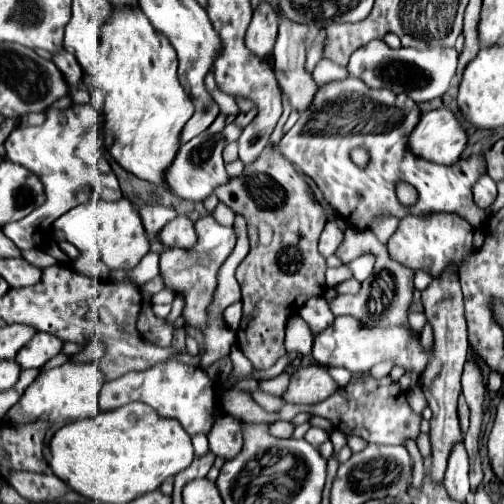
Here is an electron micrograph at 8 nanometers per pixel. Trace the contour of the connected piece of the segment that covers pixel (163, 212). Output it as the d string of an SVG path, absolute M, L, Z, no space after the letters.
M144 206L140 208L140 216L142 216L142 224L148 236L158 236L160 230L176 218L176 210L174 208L166 208L166 206Z

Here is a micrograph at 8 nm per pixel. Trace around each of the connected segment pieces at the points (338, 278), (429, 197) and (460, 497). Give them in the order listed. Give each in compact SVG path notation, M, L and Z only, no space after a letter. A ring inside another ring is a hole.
M340 266L340 268L328 268L326 272L326 284L328 286L334 286L334 284L340 284L342 280L348 280L352 274L346 266Z
M348 76L344 80L324 84L318 90L310 110L302 112L298 122L280 140L280 152L320 186L320 190L324 192L324 198L338 210L342 218L350 220L356 230L368 230L370 218L376 214L390 214L396 218L404 218L408 214L424 216L428 212L456 212L460 218L466 218L466 222L470 222L474 228L480 228L486 220L486 212L474 204L472 186L482 176L482 172L486 172L484 158L472 156L452 166L418 158L416 154L410 152L406 142L414 132L414 128L418 126L420 118L422 116L420 116L418 104L412 98L406 98L406 94L394 94L392 90L374 90L374 88L368 88L360 78ZM352 148L364 148L368 152L370 160L366 166L356 166L350 160ZM398 182L408 182L410 186L416 188L418 202L414 206L400 204L396 196Z
M456 444L444 478L444 488L456 502L470 502L470 482L468 482L468 456L464 444Z

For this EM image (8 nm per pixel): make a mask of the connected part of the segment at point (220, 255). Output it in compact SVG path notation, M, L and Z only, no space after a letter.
M204 216L196 222L196 232L198 232L198 244L192 250L180 250L174 248L172 252L164 252L160 258L160 274L164 278L164 284L186 298L184 306L184 316L188 322L192 322L196 328L204 326L206 322L206 308L212 300L212 292L216 288L216 272L220 264L228 258L236 244L236 234L232 228L226 228L214 220L214 216Z

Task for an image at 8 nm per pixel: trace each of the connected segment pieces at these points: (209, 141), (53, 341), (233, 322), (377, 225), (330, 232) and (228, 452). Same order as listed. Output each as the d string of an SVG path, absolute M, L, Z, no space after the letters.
M200 134L194 140L182 144L178 148L178 154L172 162L172 166L168 166L166 174L164 174L164 182L170 190L170 194L174 194L180 200L190 200L190 202L202 202L204 198L208 198L218 186L226 184L230 180L226 168L224 168L224 160L222 160L222 148L226 146L226 142L222 140L220 134Z
M36 332L34 338L18 352L16 362L22 368L40 368L46 360L54 358L62 350L62 342L46 332Z
M236 302L224 310L224 322L230 330L238 330L238 322L242 318L242 304Z
M374 218L374 226L370 226L370 232L384 244L398 227L396 218Z
M328 222L319 238L318 249L320 254L324 258L332 256L336 252L336 248L338 248L340 240L342 240L342 230L334 222Z
M224 416L220 418L220 422L214 424L214 428L208 434L210 450L224 460L234 458L242 450L242 430L238 420L240 418L234 420L234 416Z

